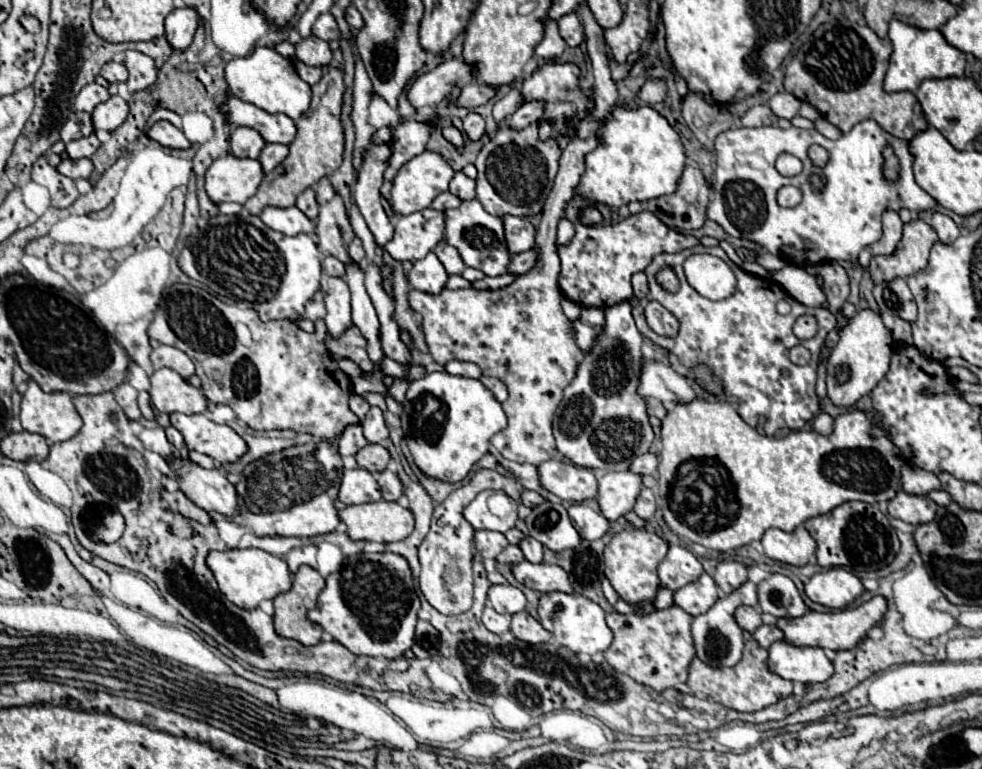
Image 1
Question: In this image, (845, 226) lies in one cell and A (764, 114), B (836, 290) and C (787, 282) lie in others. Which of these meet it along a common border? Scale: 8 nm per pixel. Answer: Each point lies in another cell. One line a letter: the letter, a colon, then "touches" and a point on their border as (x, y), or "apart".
A: touches (760, 125)
B: touches (829, 261)
C: touches (797, 265)

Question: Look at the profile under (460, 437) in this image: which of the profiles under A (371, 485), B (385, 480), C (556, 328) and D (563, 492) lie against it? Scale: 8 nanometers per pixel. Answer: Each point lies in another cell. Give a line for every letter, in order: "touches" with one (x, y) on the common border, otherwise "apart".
A: apart
B: apart
C: touches (506, 420)
D: apart

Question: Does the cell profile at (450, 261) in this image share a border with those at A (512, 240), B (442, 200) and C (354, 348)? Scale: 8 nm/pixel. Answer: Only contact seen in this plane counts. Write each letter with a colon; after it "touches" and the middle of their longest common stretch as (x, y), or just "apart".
A: apart
B: apart
C: apart

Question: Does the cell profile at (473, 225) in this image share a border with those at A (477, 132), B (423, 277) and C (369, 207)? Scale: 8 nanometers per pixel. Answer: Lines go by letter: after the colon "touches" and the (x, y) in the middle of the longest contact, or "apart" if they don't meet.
A: apart
B: apart
C: apart

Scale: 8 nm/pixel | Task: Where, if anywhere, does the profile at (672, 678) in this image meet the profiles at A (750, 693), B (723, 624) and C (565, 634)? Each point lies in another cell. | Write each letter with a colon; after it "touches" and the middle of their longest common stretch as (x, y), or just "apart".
A: touches (688, 669)
B: touches (692, 637)
C: touches (609, 629)

